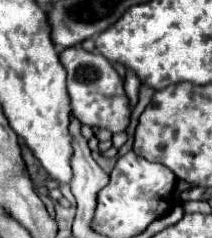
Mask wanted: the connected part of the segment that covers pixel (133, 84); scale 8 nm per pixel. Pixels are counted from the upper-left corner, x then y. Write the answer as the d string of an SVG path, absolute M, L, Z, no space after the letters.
M127 69L127 73L125 73L125 91L127 91L127 97L129 97L131 105L137 103L137 91L139 91L139 85L141 85L141 81L133 75L131 69Z

